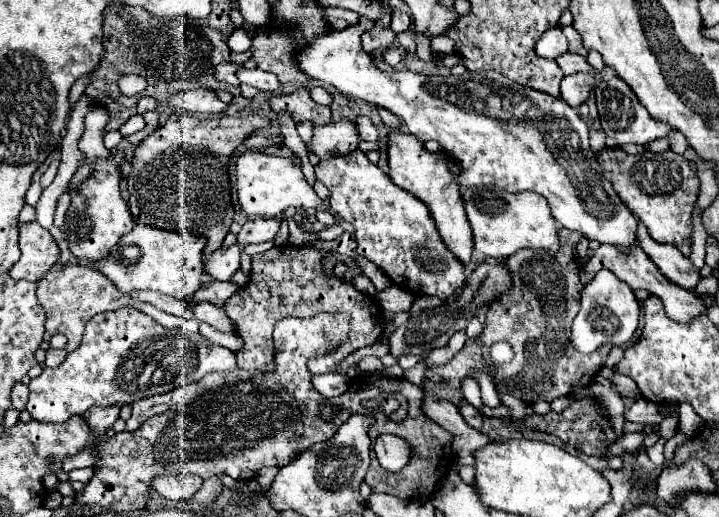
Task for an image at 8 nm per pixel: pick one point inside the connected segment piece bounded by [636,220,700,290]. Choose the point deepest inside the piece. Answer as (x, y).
(670, 262)

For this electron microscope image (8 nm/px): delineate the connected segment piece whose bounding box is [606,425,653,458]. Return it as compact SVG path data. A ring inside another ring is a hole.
M646 425L641 433L625 433L619 440L611 444L606 457L620 455L623 451L636 451L641 447L645 436L650 433L652 428L653 426Z

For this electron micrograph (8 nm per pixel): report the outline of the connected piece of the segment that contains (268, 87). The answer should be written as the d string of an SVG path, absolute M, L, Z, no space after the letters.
M240 68L240 70L236 72L236 76L238 76L238 80L240 80L242 84L250 84L250 86L254 86L254 88L258 88L258 90L264 90L264 92L274 92L274 90L280 86L280 82L278 82L278 78L276 78L274 74L262 72L260 68L254 68L254 70Z

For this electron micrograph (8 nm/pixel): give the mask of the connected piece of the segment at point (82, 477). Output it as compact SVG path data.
M86 467L82 469L75 469L74 472L69 472L70 481L80 481L87 484L94 475L93 467Z

